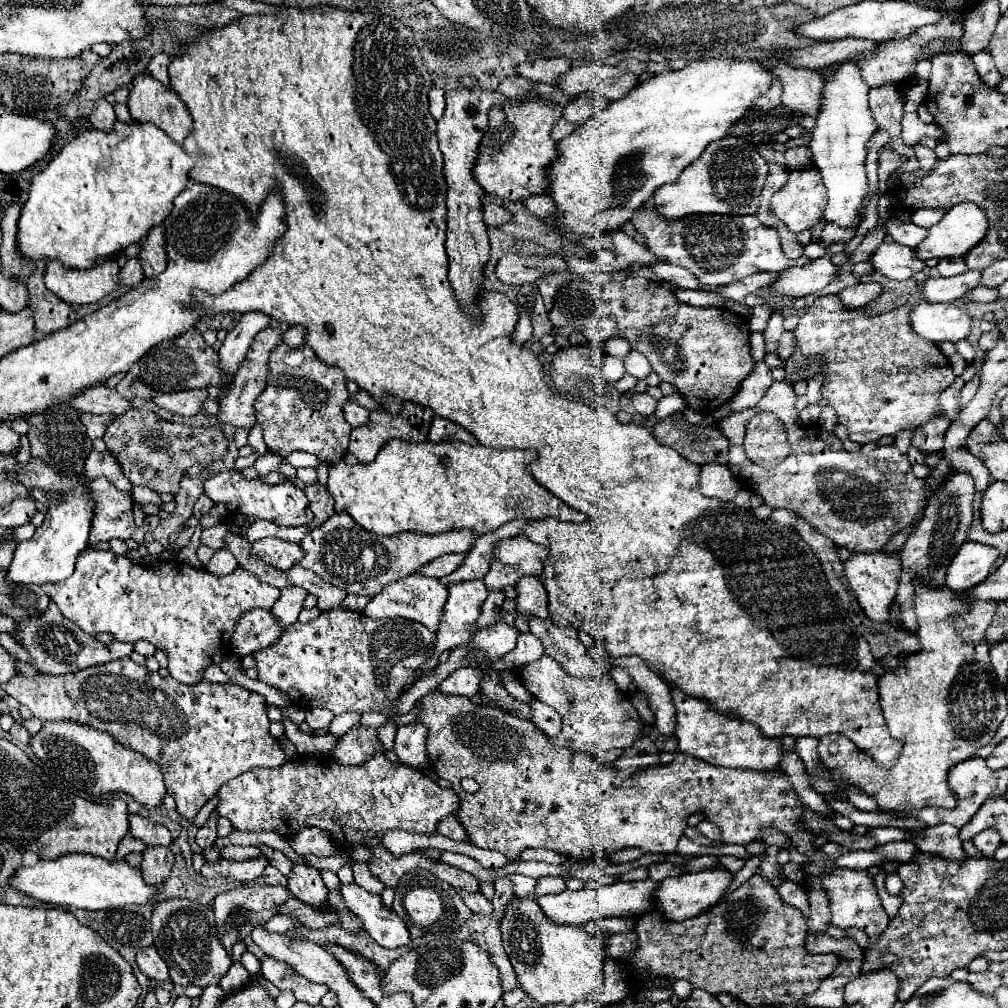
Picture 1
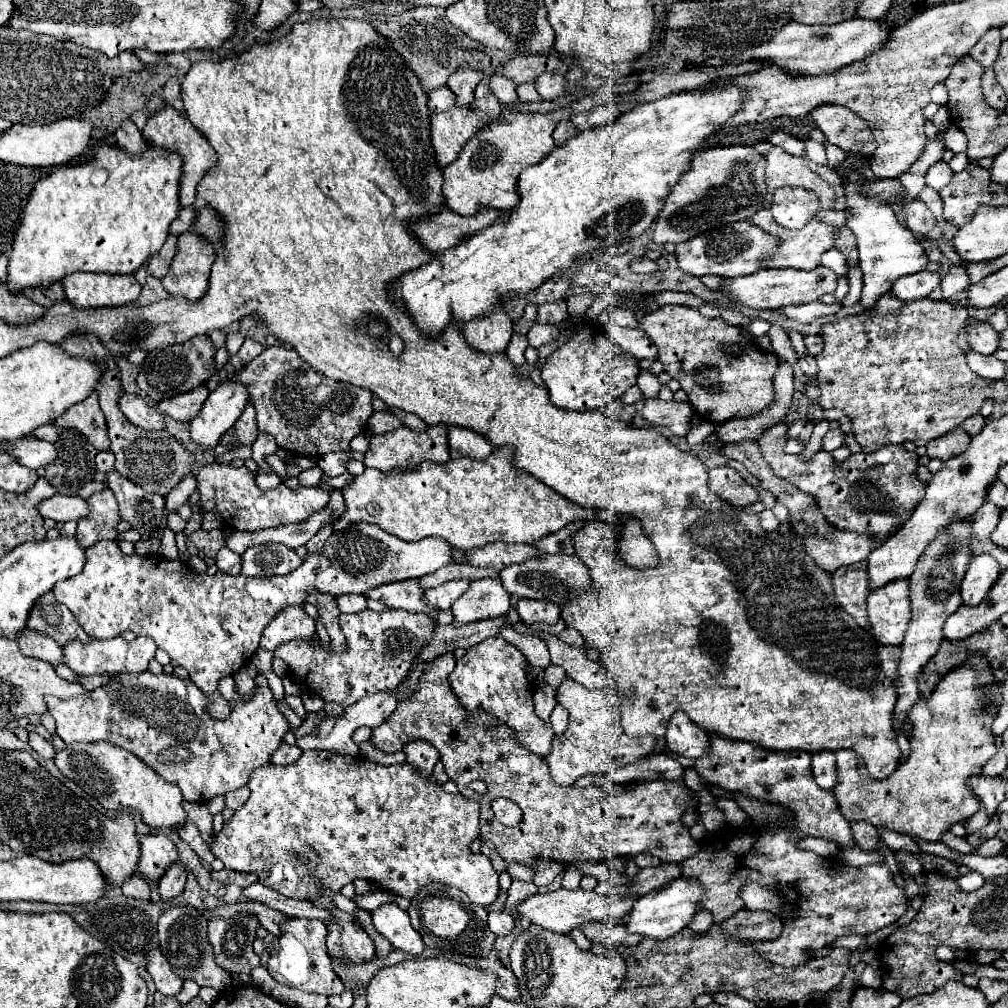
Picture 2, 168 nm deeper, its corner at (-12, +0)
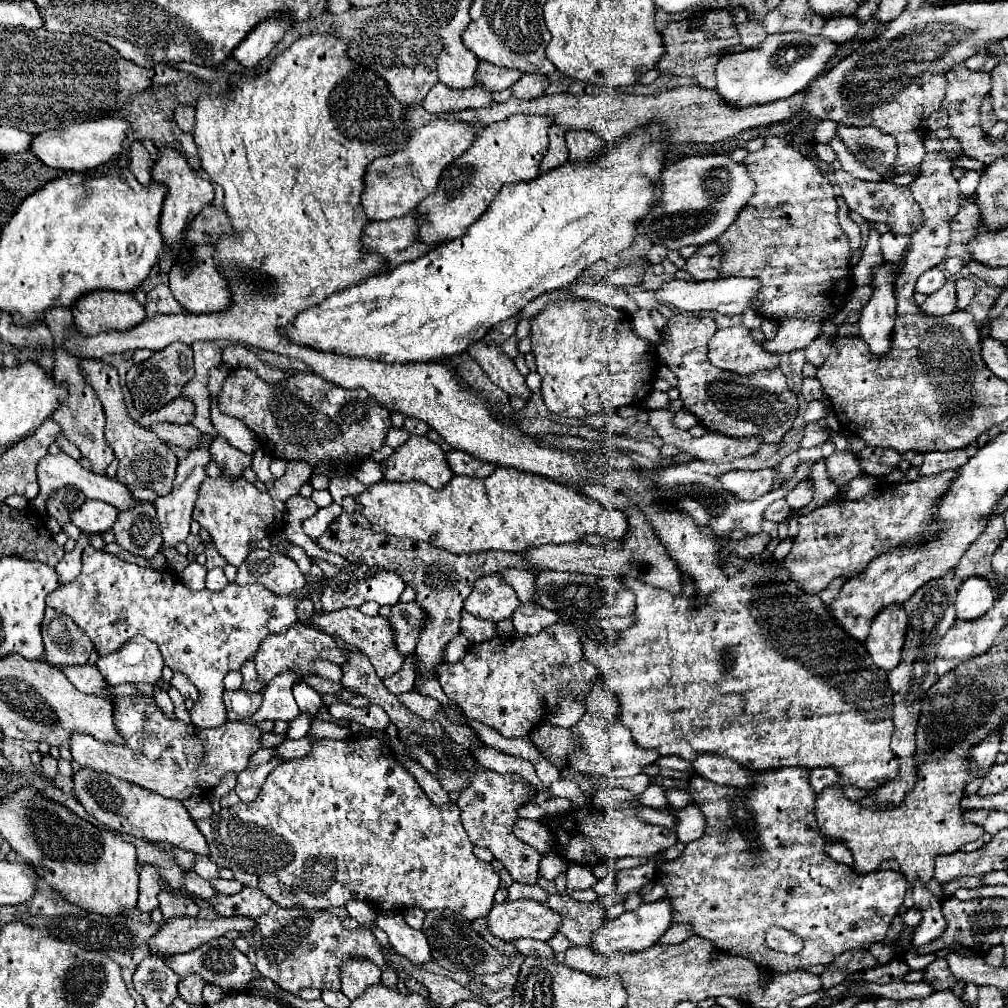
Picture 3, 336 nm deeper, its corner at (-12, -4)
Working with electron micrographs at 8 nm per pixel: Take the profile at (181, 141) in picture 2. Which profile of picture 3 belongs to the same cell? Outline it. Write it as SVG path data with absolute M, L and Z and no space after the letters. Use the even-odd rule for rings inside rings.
M160 147L158 149L158 161L152 165L152 179L158 183L164 183L168 187L168 195L162 207L162 217L160 217L160 231L164 237L164 243L174 249L178 257L188 253L188 245L184 243L184 229L186 225L214 199L214 187L210 181L198 177L198 171L190 167L188 159L180 151L170 151L170 147Z

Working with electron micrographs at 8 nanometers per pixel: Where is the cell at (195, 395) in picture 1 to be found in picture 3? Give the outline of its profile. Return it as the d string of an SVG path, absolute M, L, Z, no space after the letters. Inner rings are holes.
M180 395L178 399L166 403L164 407L160 407L158 411L152 411L144 417L138 419L138 423L142 427L150 427L154 421L168 421L168 423L192 423L194 419L194 403L192 399Z

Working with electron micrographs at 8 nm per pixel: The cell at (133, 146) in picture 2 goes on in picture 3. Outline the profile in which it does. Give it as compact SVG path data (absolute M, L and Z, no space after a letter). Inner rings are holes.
M134 141L130 147L130 171L134 173L134 177L142 183L148 185L150 179L150 167L152 167L152 157L146 151L146 147L140 141Z

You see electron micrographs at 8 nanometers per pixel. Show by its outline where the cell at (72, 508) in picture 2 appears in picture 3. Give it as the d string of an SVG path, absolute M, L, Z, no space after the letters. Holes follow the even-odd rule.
M84 501L78 511L70 513L70 521L88 533L104 533L116 521L118 509L104 503L104 501Z

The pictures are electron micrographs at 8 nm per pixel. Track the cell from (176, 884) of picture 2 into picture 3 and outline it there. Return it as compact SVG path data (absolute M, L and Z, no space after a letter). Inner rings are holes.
M160 891L160 909L164 913L164 919L172 917L196 917L198 905L192 899L186 899L182 895L170 895L170 891Z

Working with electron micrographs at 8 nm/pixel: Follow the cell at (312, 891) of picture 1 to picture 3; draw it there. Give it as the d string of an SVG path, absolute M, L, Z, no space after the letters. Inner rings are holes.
M344 959L340 967L342 991L348 999L356 999L366 991L366 987L380 983L380 969L370 959Z

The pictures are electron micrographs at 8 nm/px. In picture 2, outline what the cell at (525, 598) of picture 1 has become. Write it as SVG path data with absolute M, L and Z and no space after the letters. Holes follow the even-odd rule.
M520 599L516 605L520 621L526 625L532 623L548 623L554 625L560 619L560 607L556 603L536 601L536 599Z

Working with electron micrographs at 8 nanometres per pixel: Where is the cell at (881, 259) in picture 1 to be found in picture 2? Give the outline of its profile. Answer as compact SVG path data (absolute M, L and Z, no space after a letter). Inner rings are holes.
M848 173L842 177L844 181L844 201L850 209L846 225L854 231L858 241L858 253L860 253L860 269L864 273L864 289L862 289L862 309L872 311L876 307L876 301L894 285L894 281L902 275L912 275L924 269L928 257L922 249L922 245L914 239L914 235L898 223L894 211L886 207L884 203L878 203L878 199L866 199L866 195L858 195L858 179L864 179L860 173Z

